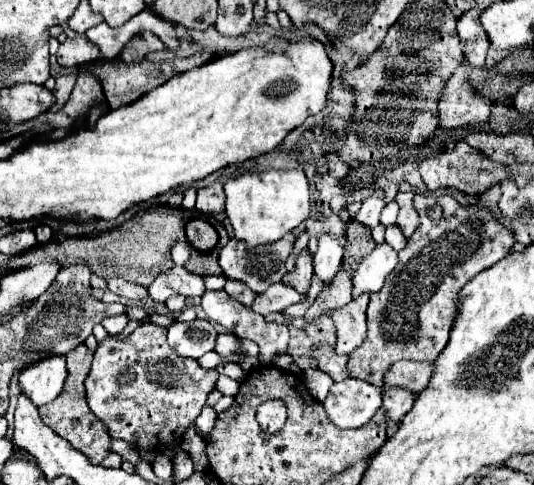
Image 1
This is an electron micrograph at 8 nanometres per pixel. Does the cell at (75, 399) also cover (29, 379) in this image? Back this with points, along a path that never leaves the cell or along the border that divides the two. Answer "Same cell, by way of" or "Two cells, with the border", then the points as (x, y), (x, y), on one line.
Two cells, with the border (39, 407), (49, 404), (50, 402), (52, 402), (52, 400), (55, 400), (60, 395), (60, 392), (62, 392), (66, 378), (68, 377), (67, 355)

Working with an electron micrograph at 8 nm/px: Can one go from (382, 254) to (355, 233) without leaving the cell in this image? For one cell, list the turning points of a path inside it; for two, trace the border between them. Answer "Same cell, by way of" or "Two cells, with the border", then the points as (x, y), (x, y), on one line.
Two cells, with the border (352, 274), (355, 273), (355, 269), (362, 263), (362, 260), (368, 254), (370, 254), (370, 252), (372, 252), (372, 250), (376, 247), (376, 243)

